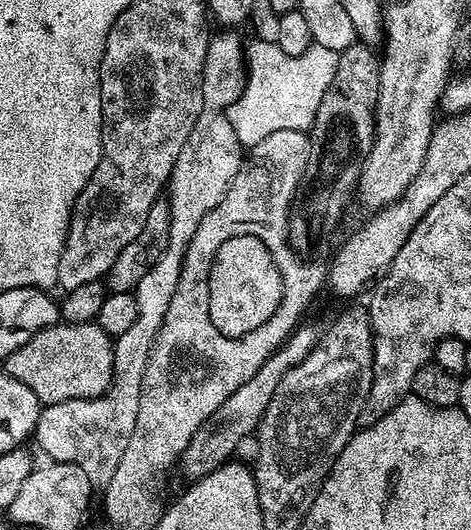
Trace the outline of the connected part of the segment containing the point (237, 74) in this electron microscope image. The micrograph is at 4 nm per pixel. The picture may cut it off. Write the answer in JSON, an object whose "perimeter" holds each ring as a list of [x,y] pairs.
{"perimeter":[[[223,32],[220,38],[212,37],[207,43],[205,68],[203,69],[203,111],[197,116],[197,124],[193,124],[193,132],[181,148],[181,156],[177,156],[177,164],[173,164],[171,181],[169,183],[169,201],[171,204],[171,224],[169,226],[169,244],[165,252],[161,252],[161,260],[153,264],[141,276],[133,291],[137,304],[137,320],[125,328],[114,339],[115,344],[115,379],[109,389],[95,399],[71,399],[59,403],[44,405],[39,412],[38,422],[35,425],[34,441],[37,440],[42,450],[53,462],[73,463],[80,465],[93,484],[105,484],[113,480],[117,472],[118,463],[129,445],[133,436],[134,425],[137,424],[138,409],[140,407],[141,380],[145,376],[145,364],[149,364],[149,352],[153,352],[153,344],[157,340],[157,332],[161,332],[161,324],[165,324],[165,312],[169,312],[169,303],[173,300],[173,292],[177,292],[177,282],[181,280],[181,268],[185,260],[185,252],[197,236],[197,228],[201,228],[201,220],[225,200],[225,192],[229,192],[229,184],[243,167],[245,147],[237,140],[237,132],[233,132],[233,124],[229,124],[226,112],[227,107],[235,103],[247,87],[247,63],[245,61],[245,42],[238,38],[238,33]]]}

